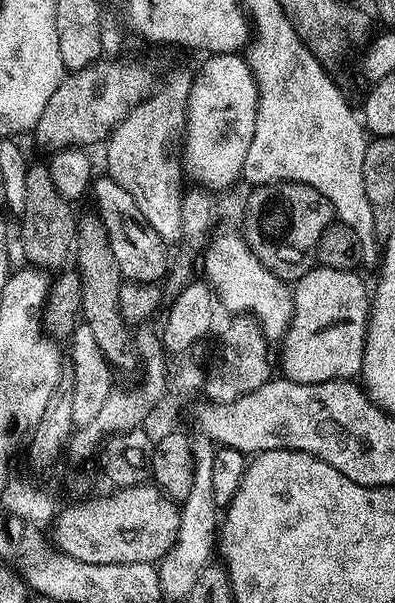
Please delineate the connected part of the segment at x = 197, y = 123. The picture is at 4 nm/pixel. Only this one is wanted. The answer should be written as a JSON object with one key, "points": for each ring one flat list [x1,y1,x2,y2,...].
{"points":[[240,53,214,54,204,61,201,71,196,71,193,85,189,87,187,121,183,126,185,170,198,182,198,187,209,192,222,192,228,191,234,185,232,182,241,178,243,160,247,160,247,148,251,148,251,140,255,136,257,85,248,61]]}

